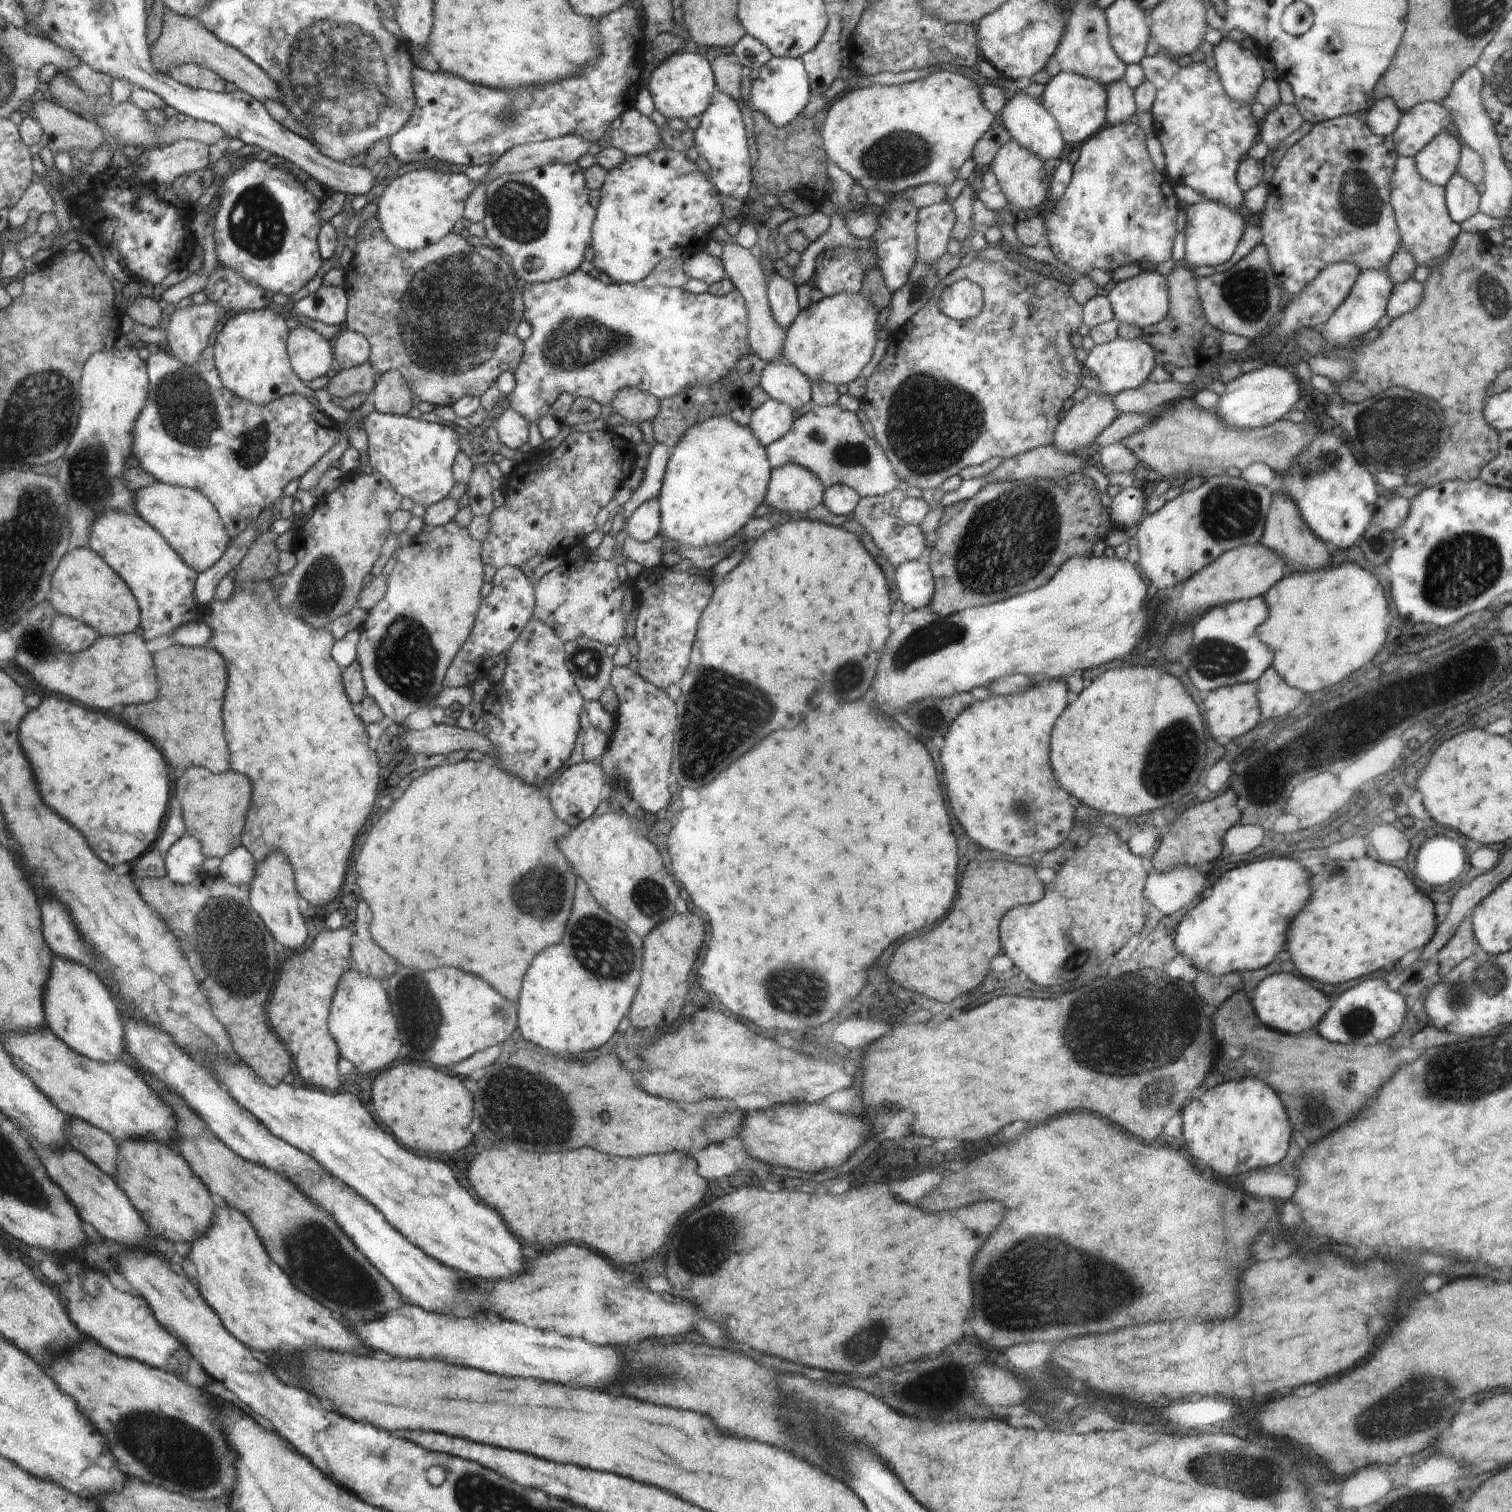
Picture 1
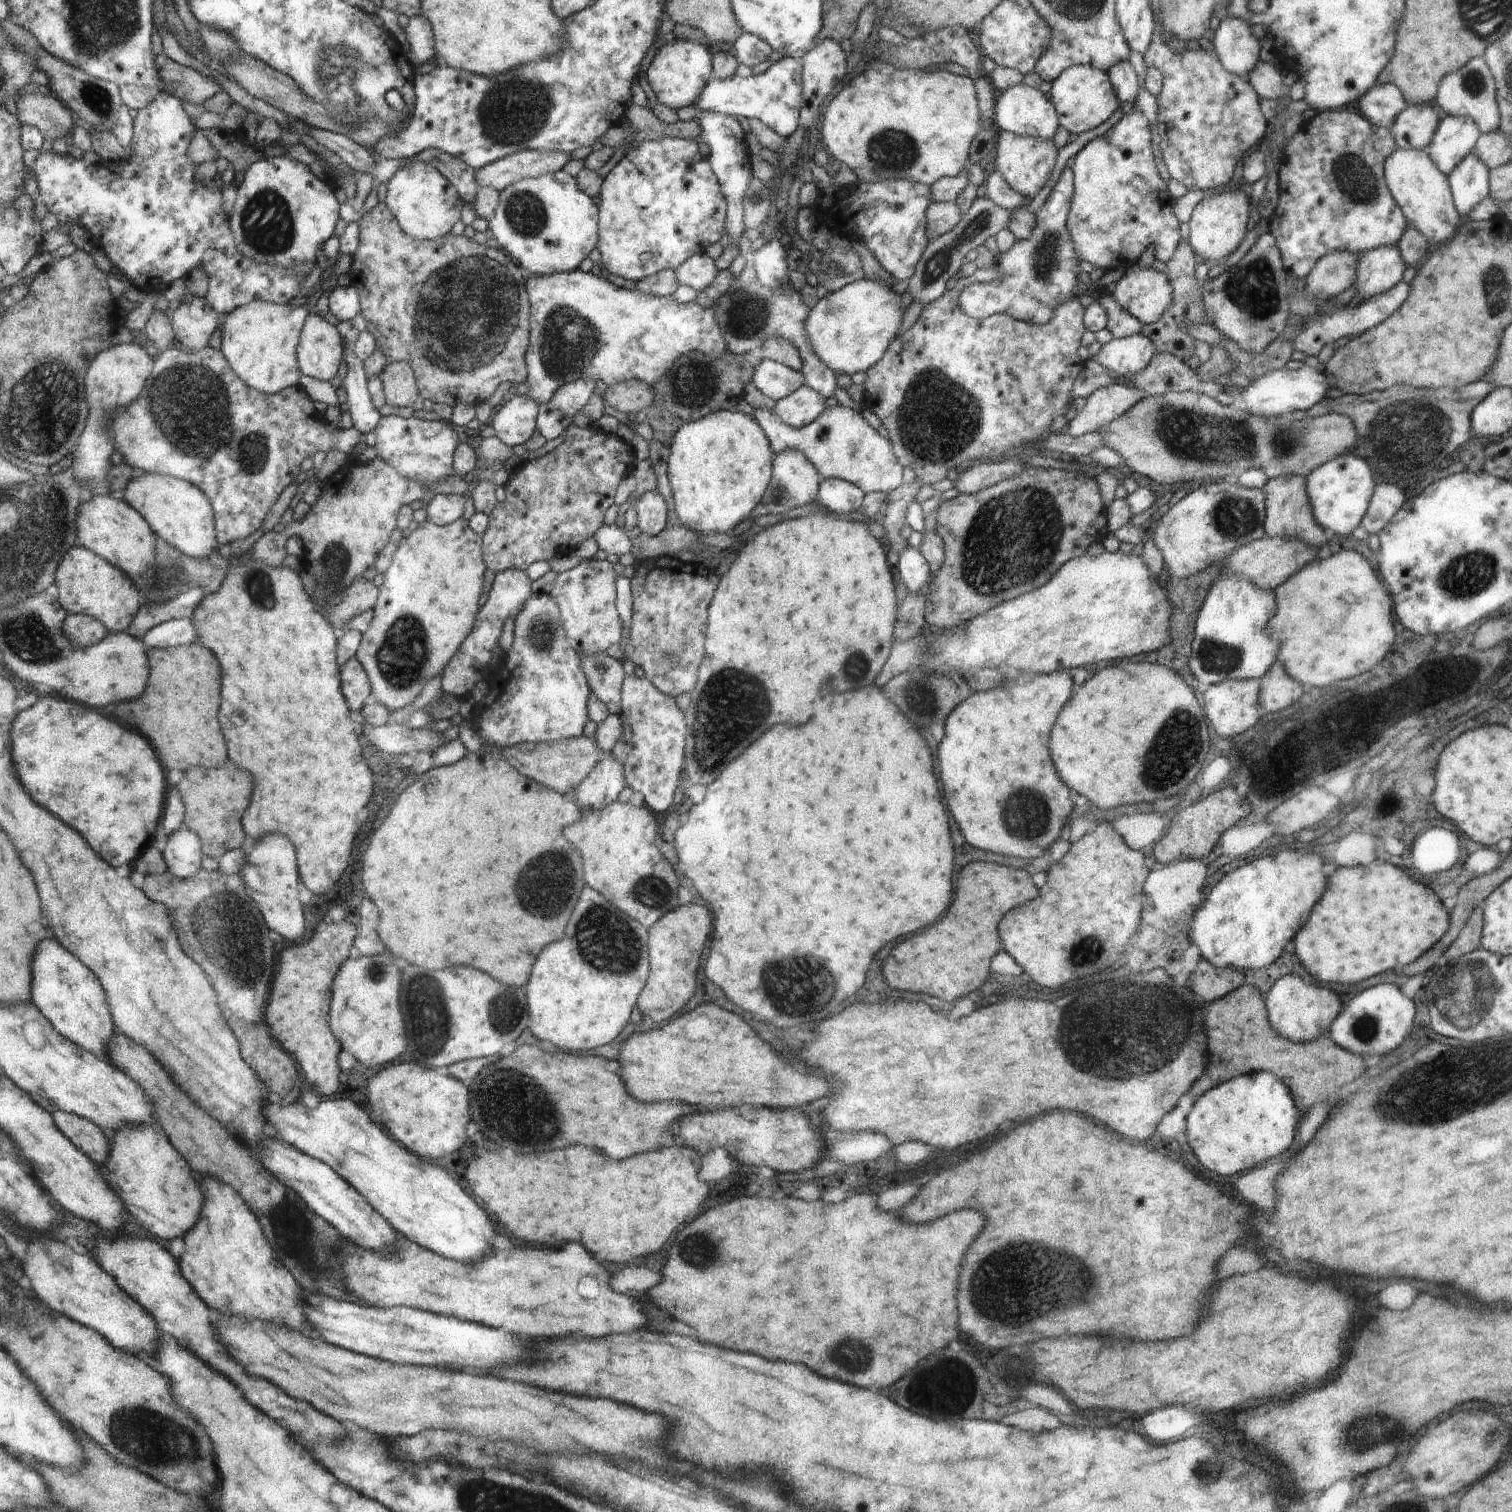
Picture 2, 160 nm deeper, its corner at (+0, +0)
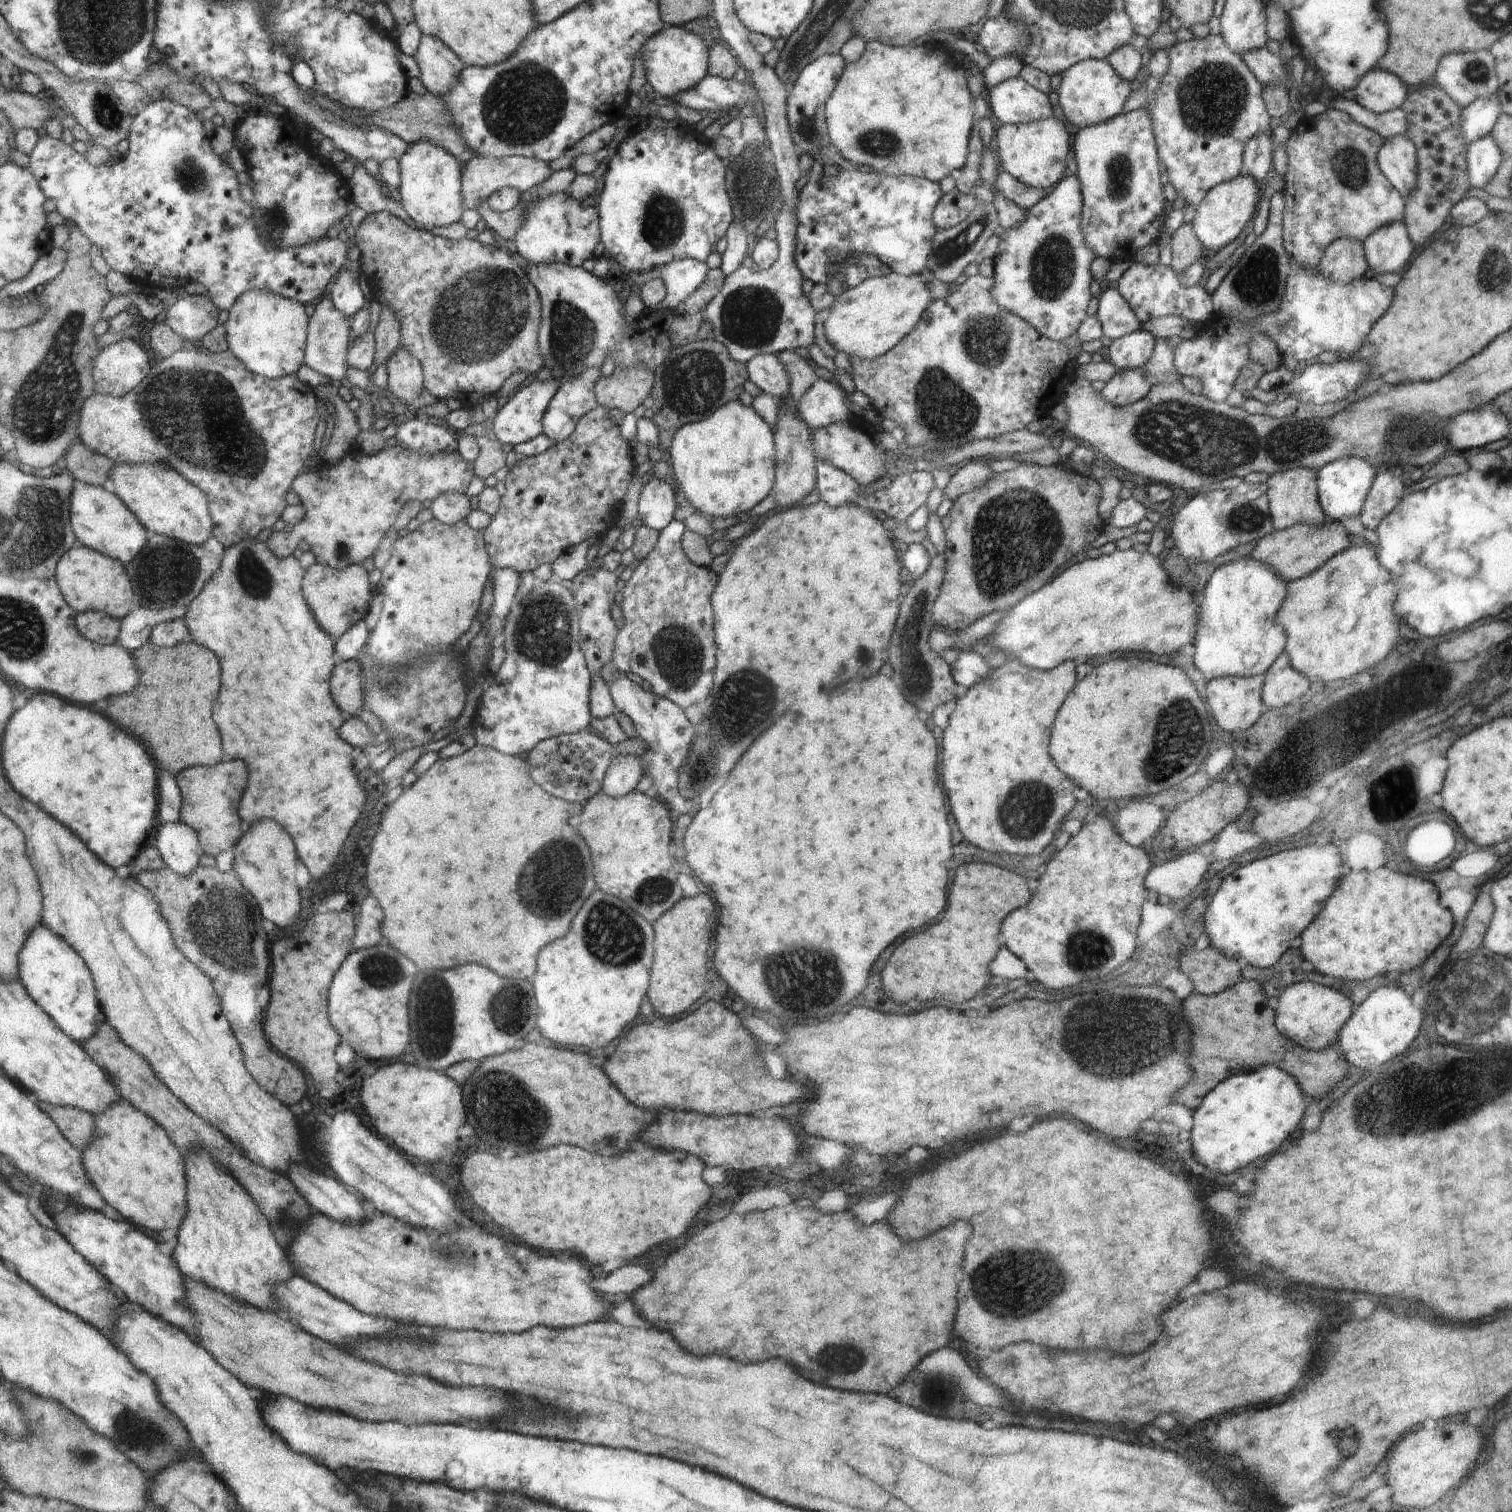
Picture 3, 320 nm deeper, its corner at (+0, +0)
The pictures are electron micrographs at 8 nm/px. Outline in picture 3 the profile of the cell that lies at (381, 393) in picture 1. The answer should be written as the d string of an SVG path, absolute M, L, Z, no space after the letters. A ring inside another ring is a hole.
M399 346L386 360L388 388L398 401L410 406L422 390L422 367L408 349Z

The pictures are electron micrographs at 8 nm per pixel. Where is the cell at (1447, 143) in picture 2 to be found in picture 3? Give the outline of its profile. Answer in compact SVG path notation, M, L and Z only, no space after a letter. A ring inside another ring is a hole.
M1492 93L1474 100L1461 110L1461 125L1465 141L1469 144L1488 134L1496 124L1503 108L1498 93Z

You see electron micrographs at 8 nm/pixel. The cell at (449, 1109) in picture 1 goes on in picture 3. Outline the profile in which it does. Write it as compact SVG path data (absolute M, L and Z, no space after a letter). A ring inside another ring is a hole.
M414 1062L380 1066L372 1076L364 1078L360 1102L378 1134L414 1158L438 1162L458 1150L458 1128L466 1122L464 1098L460 1086L440 1072L420 1070Z

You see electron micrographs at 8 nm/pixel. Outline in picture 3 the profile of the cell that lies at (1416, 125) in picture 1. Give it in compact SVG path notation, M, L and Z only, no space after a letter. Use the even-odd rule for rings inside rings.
M1344 96L1336 97L1332 106L1342 112L1346 111L1355 121L1377 132L1383 139L1403 134L1406 130L1406 115L1401 108L1374 114Z

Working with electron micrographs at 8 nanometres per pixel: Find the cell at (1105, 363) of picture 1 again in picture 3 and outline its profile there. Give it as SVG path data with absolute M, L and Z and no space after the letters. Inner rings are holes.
M1143 329L1114 339L1109 346L1111 364L1118 370L1144 368L1150 360L1155 337Z

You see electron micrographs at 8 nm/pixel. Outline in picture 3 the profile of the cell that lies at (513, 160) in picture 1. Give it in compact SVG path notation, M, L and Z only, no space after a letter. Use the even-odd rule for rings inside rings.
M520 155L500 157L480 157L474 156L469 161L463 163L464 173L464 205L467 209L479 210L483 201L487 200L491 194L503 188L517 188L522 194L541 182L548 180L553 173L547 162Z

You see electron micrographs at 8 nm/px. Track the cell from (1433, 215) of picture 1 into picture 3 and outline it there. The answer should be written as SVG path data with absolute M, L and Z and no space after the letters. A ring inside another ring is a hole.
M1404 134L1384 139L1377 152L1377 165L1405 200L1413 191L1417 177L1414 144Z

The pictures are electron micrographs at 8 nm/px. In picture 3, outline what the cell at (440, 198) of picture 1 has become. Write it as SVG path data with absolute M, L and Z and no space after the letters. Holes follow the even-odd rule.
M430 141L415 142L409 145L408 151L401 156L399 165L400 186L395 196L404 212L414 222L431 230L434 226L450 226L460 221L460 216L464 214L464 186L460 184L464 182L460 182L460 164L452 154L448 154L445 148L438 147Z

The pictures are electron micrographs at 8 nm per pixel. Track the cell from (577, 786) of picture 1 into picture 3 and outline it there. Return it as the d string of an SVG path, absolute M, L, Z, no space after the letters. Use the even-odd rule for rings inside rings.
M622 753L606 769L601 792L616 798L628 795L628 792L638 786L644 775L644 765L639 758Z

